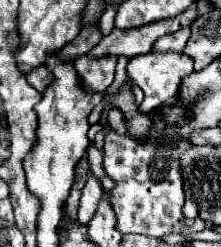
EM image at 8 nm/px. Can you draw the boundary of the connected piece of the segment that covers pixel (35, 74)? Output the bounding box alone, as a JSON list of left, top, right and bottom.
[27,64,53,92]

